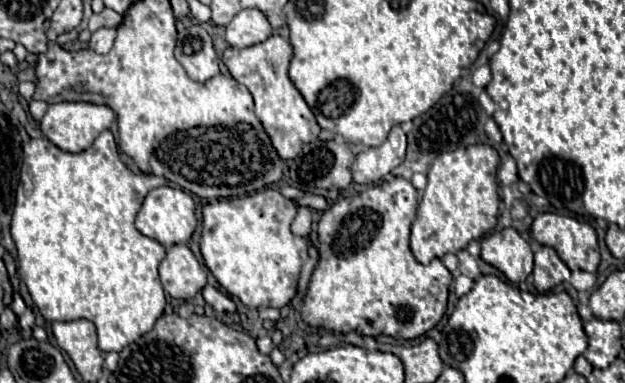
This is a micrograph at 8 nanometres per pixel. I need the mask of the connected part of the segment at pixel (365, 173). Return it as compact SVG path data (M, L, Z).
M393 126L387 140L377 146L357 154L355 164L351 168L353 182L357 184L379 183L385 174L397 168L405 160L405 132L401 126Z

